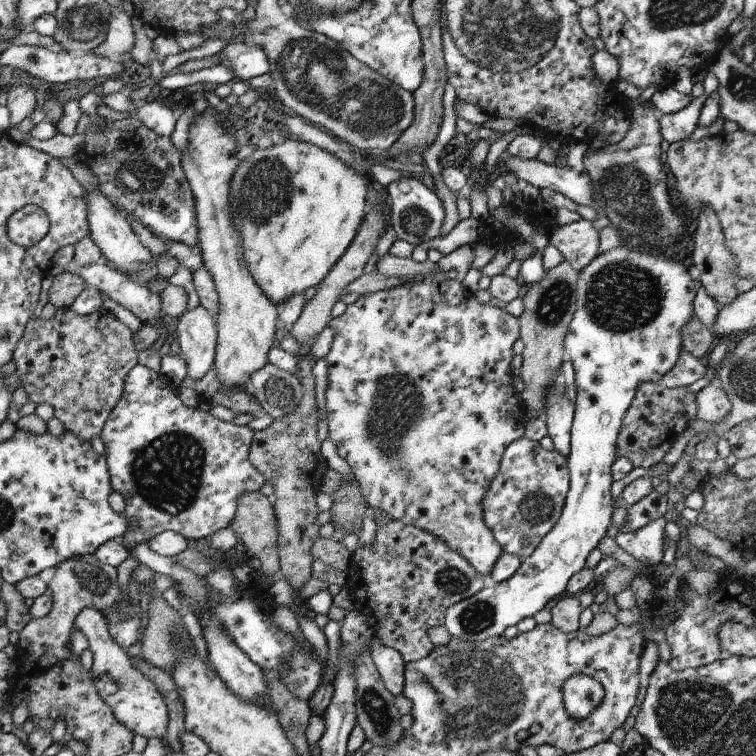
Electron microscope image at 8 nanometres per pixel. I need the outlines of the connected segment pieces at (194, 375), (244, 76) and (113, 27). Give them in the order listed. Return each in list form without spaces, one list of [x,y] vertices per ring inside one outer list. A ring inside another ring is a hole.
[[[202,305],[185,311],[176,321],[178,344],[181,356],[187,364],[185,381],[193,384],[202,378],[215,364],[216,322]]]
[[[240,42],[224,46],[218,65],[229,68],[234,76],[234,81],[248,82],[254,76],[269,72],[267,54],[260,47]]]
[[[112,6],[107,25],[107,38],[94,52],[114,59],[124,52],[131,52],[131,46],[135,41],[131,18],[121,8]]]

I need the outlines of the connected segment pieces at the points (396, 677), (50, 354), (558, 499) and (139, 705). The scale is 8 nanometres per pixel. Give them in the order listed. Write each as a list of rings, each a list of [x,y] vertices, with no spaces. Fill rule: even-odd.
[[[380,644],[372,648],[371,657],[388,692],[391,692],[395,697],[402,695],[405,662],[400,652]]]
[[[71,308],[58,309],[50,320],[32,319],[27,332],[18,342],[13,360],[16,363],[16,376],[27,392],[30,401],[46,402],[54,408],[54,417],[65,426],[66,431],[77,434],[88,441],[103,432],[110,411],[116,406],[127,374],[131,368],[140,365],[140,350],[136,350],[136,332],[128,326],[126,314],[112,312],[105,308],[89,315],[81,315]]]
[[[526,437],[511,442],[500,468],[484,495],[483,517],[504,553],[530,556],[558,522],[569,491],[567,458],[559,450],[546,450]]]
[[[85,608],[76,617],[76,626],[88,638],[89,649],[93,652],[91,676],[96,690],[111,707],[115,717],[136,734],[146,738],[158,737],[165,742],[169,723],[165,700],[159,690],[156,690],[156,685],[149,678],[144,678],[142,672],[133,666],[132,658],[126,655],[127,650],[111,637],[106,616],[98,609]]]

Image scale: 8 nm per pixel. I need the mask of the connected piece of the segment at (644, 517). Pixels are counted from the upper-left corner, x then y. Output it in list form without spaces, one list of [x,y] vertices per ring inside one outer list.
[[[653,489],[650,494],[641,498],[637,503],[627,506],[626,522],[620,532],[628,533],[645,527],[649,522],[662,518],[669,510],[670,502],[666,495]]]

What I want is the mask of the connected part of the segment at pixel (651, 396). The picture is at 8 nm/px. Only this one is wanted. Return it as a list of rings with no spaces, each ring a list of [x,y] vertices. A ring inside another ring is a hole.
[[[721,337],[717,340],[714,348],[704,360],[707,368],[705,375],[690,386],[665,390],[661,381],[640,383],[621,424],[617,438],[616,456],[626,457],[632,461],[635,467],[642,466],[642,468],[650,468],[661,462],[677,438],[682,436],[688,427],[688,422],[697,418],[697,392],[716,377],[720,362],[735,344],[737,338]]]

